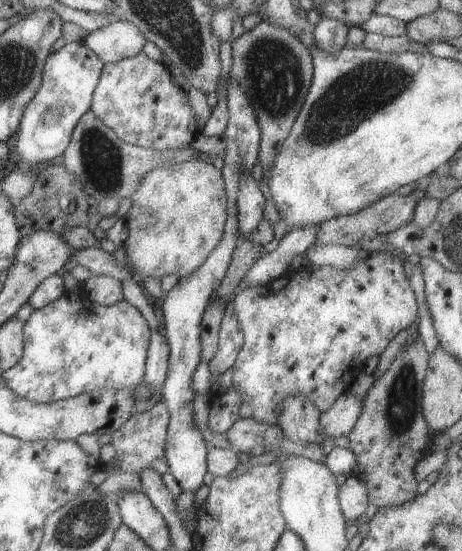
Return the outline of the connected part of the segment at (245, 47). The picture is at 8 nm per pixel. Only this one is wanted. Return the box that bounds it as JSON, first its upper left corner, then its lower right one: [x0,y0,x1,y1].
[228,21,313,173]

